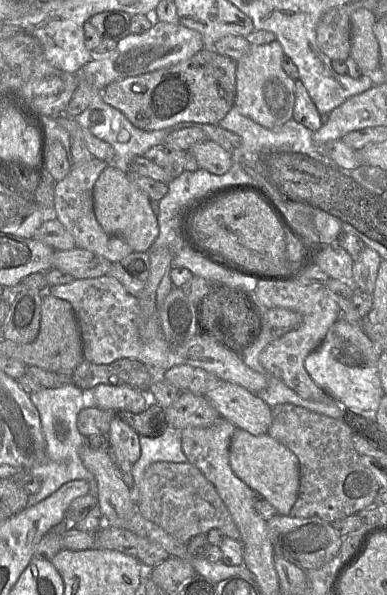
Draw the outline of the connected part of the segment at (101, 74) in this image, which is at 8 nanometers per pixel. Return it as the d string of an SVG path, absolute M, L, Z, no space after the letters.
M155 20L152 27L145 33L127 35L118 41L115 49L107 54L106 57L101 59L92 59L84 65L79 73L76 74L78 75L78 85L79 81L83 80L94 87L103 90L112 82L176 65L190 58L203 48L205 48L205 40L199 32L187 28L180 23L172 24Z

